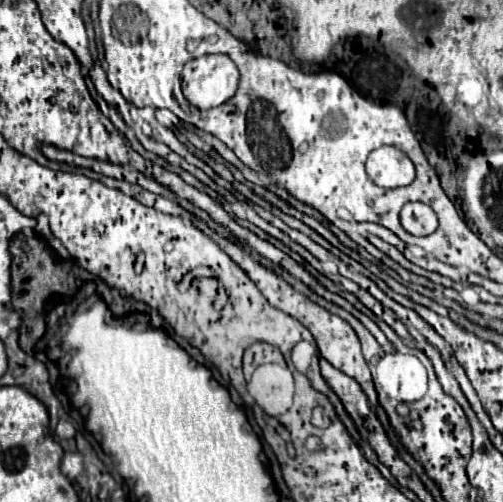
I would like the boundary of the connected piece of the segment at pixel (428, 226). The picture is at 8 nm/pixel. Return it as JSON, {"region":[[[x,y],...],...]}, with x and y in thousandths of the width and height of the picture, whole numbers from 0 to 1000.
{"region":[[[809,404],[797,416],[797,448],[809,464],[825,472],[845,472],[865,464],[873,452],[873,440],[865,432],[865,420],[845,404]]]}

